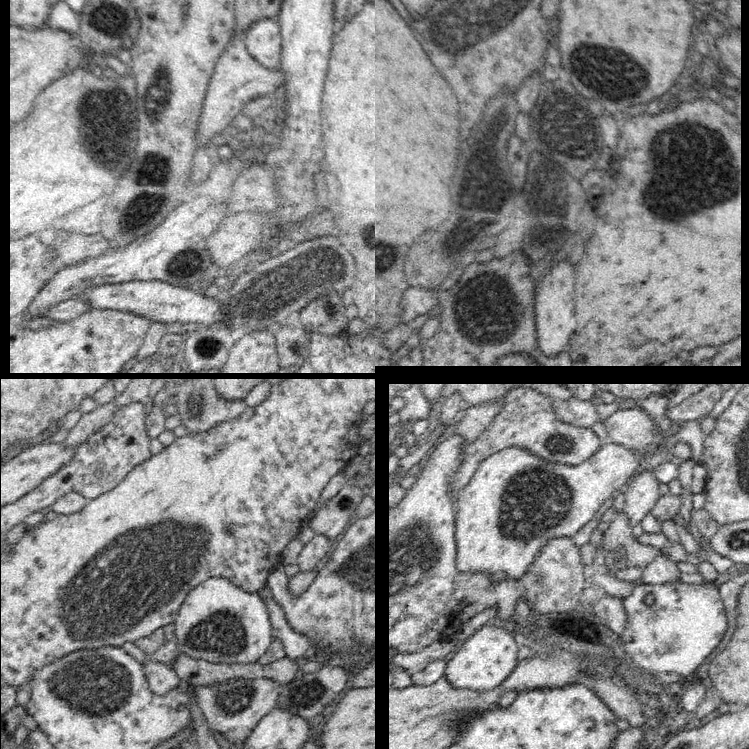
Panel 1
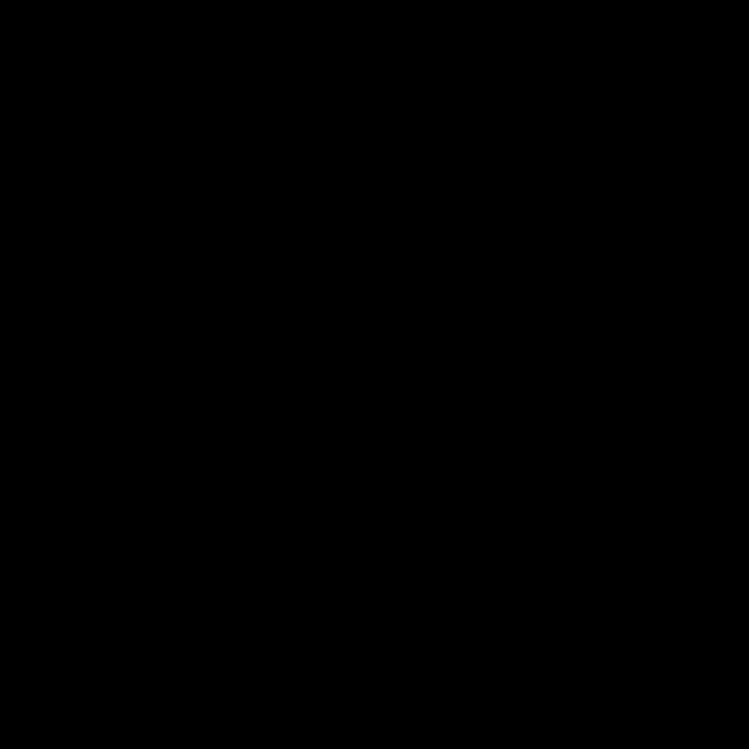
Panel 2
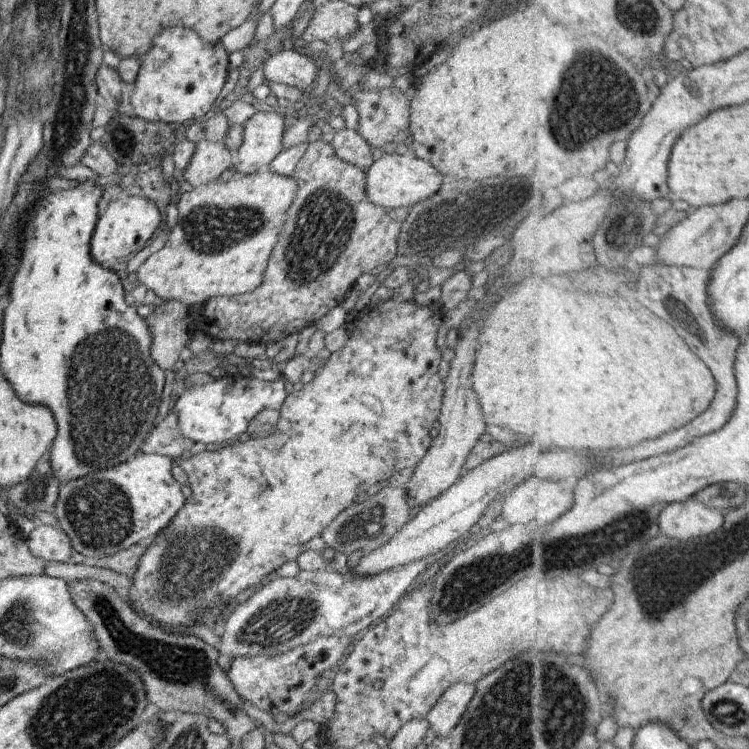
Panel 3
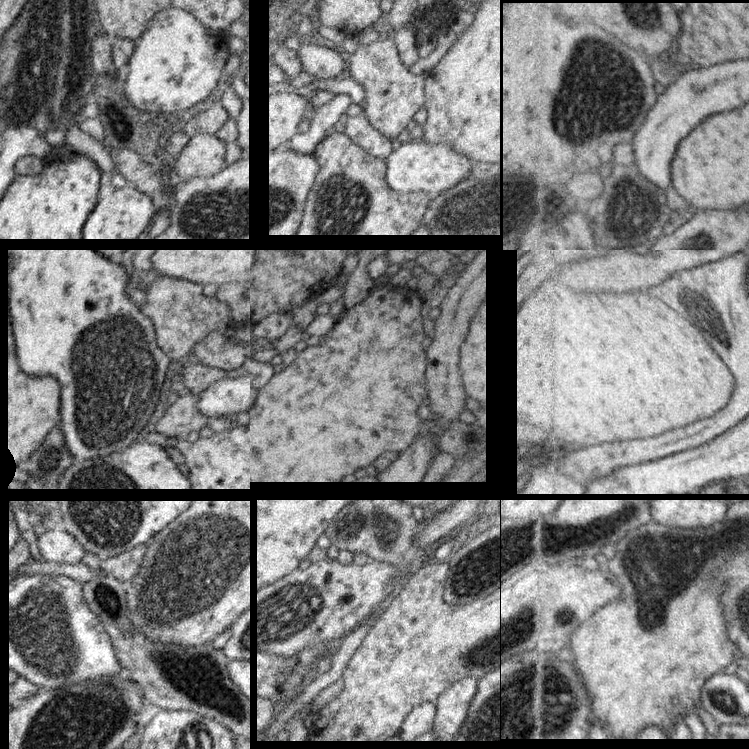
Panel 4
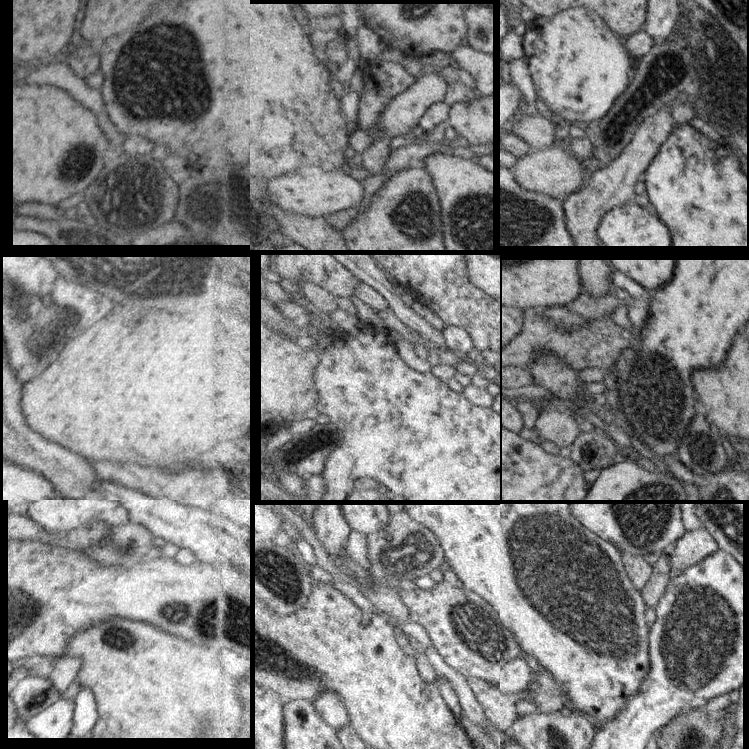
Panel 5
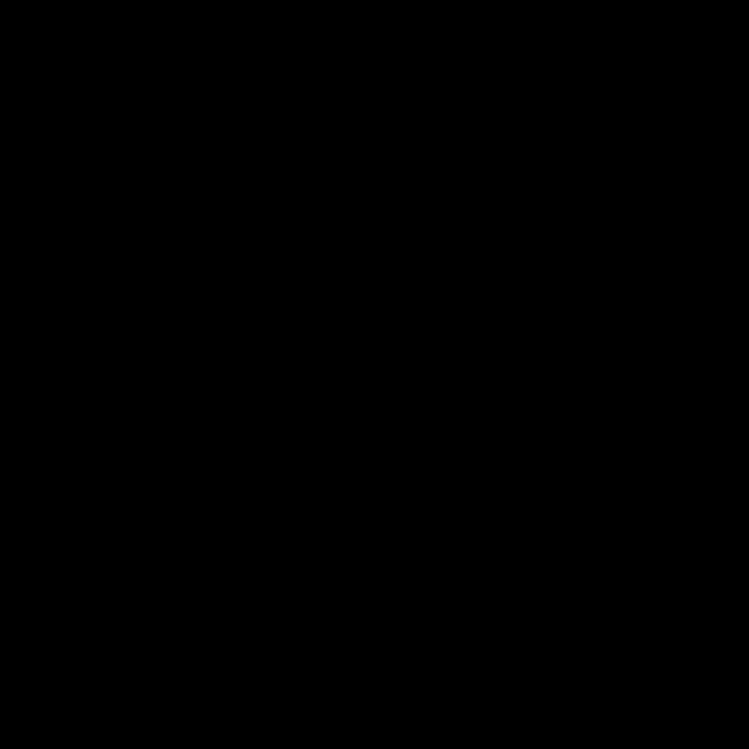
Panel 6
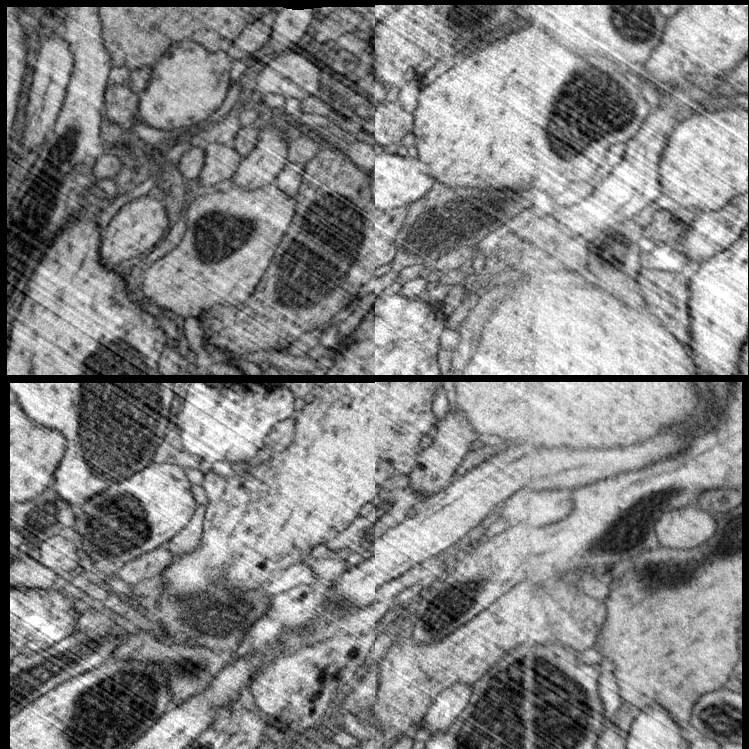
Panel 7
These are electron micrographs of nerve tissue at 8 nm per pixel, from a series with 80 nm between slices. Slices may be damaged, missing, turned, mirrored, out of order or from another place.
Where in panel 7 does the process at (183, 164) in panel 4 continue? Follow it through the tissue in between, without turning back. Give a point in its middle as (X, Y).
(221, 161)

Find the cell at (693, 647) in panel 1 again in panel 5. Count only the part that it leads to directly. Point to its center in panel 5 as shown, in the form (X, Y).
(579, 67)

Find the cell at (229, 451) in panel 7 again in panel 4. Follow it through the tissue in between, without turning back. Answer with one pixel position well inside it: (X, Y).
(230, 396)

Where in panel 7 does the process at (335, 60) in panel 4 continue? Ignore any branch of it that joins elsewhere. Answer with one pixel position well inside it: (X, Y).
(293, 76)

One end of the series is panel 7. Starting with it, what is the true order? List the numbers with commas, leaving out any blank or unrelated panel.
7, 3, 4, 5, 1

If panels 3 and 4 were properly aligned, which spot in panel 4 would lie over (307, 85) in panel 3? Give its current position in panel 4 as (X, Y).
(326, 70)

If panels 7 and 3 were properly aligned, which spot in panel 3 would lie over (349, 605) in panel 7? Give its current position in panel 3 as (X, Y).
(339, 597)

